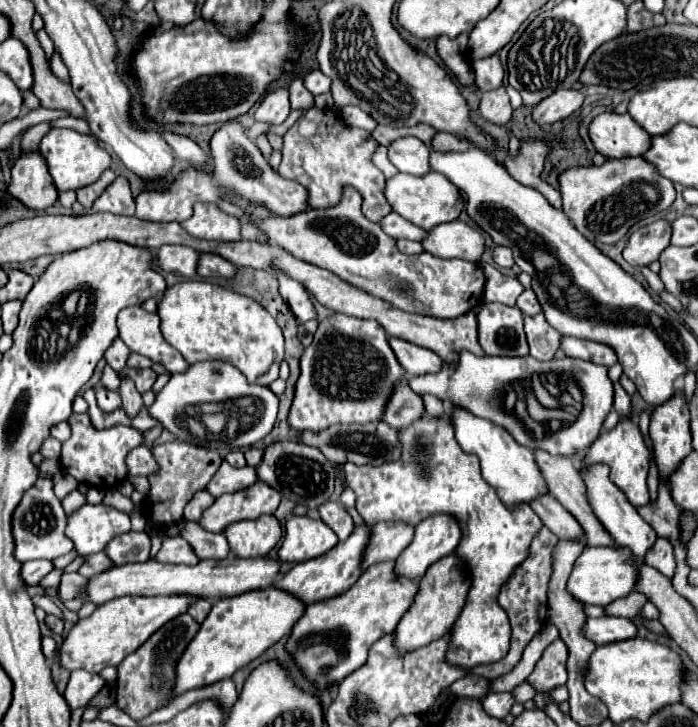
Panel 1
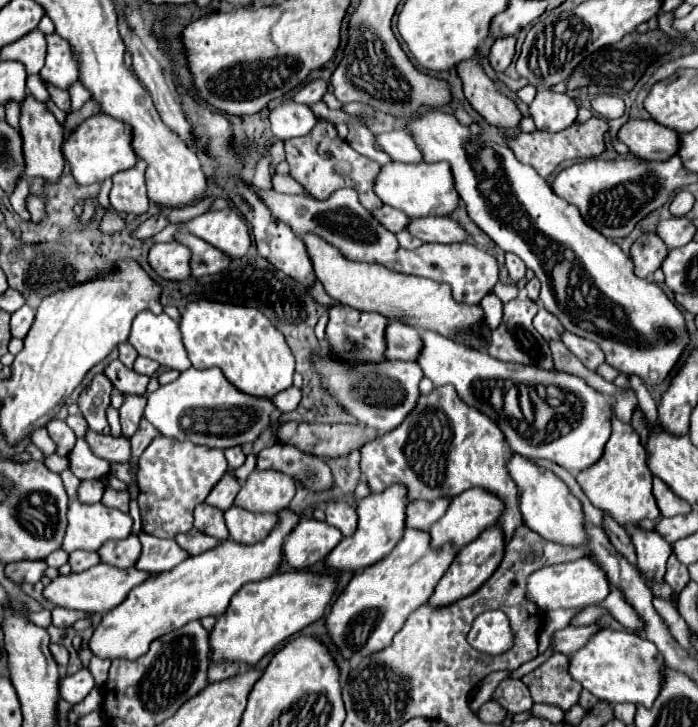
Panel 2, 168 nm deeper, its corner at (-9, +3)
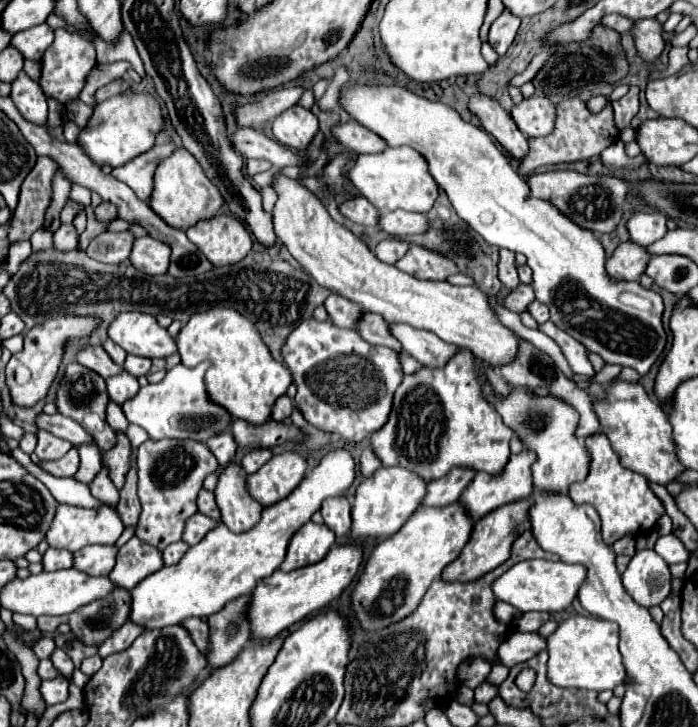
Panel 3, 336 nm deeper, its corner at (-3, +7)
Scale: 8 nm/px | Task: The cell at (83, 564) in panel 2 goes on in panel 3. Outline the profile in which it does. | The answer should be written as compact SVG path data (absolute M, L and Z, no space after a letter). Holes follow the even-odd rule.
M48 549L42 555L42 567L44 571L58 571L58 569L70 569L72 567L72 553L58 551L58 549Z

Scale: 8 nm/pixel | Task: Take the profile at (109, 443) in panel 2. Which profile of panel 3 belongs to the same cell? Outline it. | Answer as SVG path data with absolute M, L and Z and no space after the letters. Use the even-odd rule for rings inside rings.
M40 413L36 417L36 427L38 429L44 429L48 433L54 433L56 437L60 439L66 439L74 445L80 445L80 443L90 443L92 437L82 429L82 425L78 425L76 421L72 421L70 417L64 417L64 415L46 415L46 413Z

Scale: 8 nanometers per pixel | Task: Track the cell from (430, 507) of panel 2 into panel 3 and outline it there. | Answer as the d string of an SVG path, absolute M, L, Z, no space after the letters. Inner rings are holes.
M452 469L446 477L432 481L428 485L428 493L422 501L422 505L428 507L444 507L454 503L462 491L468 487L468 483L474 479L474 469Z

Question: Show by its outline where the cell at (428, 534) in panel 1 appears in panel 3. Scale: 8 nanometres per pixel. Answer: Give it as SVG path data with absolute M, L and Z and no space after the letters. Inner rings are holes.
M526 449L526 451L520 451L520 453L512 453L510 461L506 463L506 467L504 467L500 473L496 473L496 475L478 473L478 475L474 477L474 481L466 487L466 491L464 491L462 497L460 497L460 501L466 505L470 517L472 517L474 521L478 521L478 519L482 519L484 515L488 515L490 511L498 509L498 507L502 507L502 505L506 505L506 503L510 503L510 501L518 501L518 499L530 497L532 491L534 491L530 467L532 467L532 463L534 463L536 459L538 459L536 453Z

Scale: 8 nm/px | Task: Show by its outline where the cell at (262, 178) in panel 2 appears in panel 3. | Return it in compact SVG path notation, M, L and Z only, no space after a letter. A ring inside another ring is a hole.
M267 186L261 190L263 208L266 212L272 212L272 209L277 201L277 195L271 186Z

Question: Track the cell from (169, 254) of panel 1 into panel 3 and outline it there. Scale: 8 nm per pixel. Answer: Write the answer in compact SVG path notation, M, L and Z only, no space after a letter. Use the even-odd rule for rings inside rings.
M136 237L130 251L130 263L148 275L164 275L170 263L170 247L152 237Z

